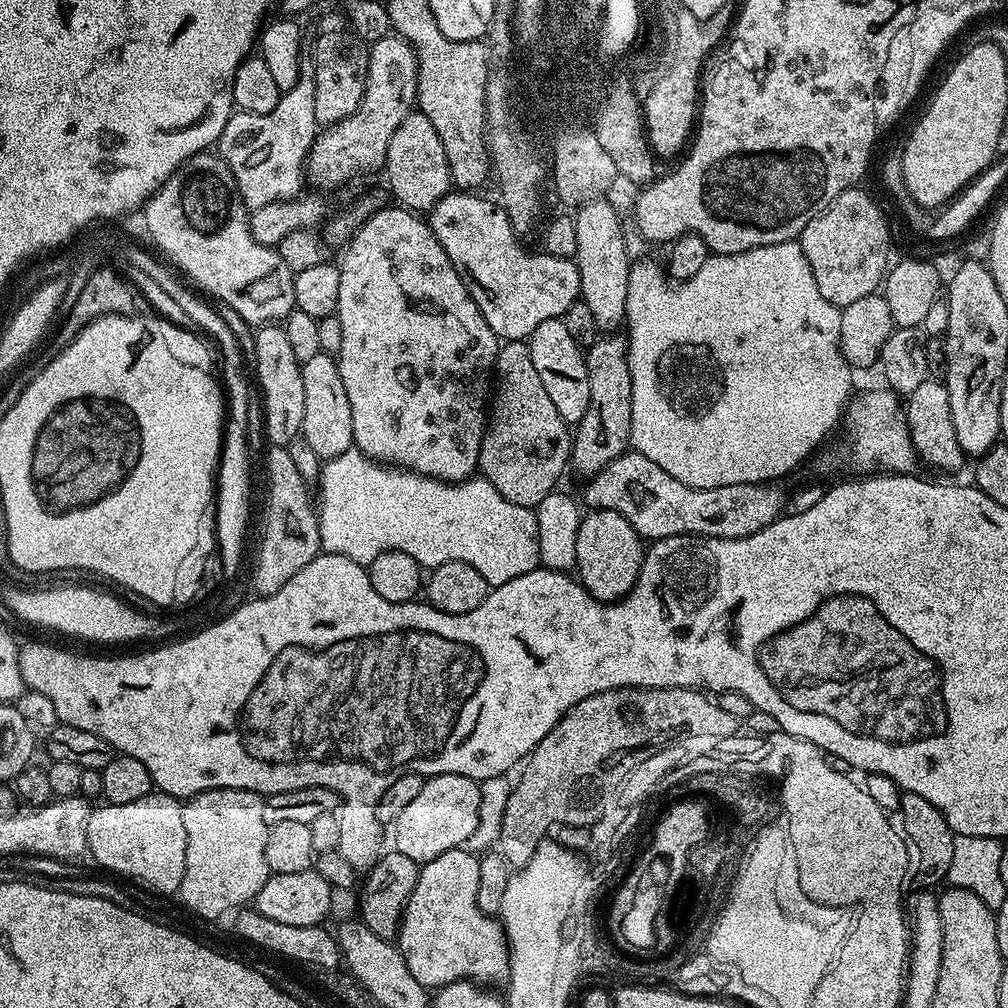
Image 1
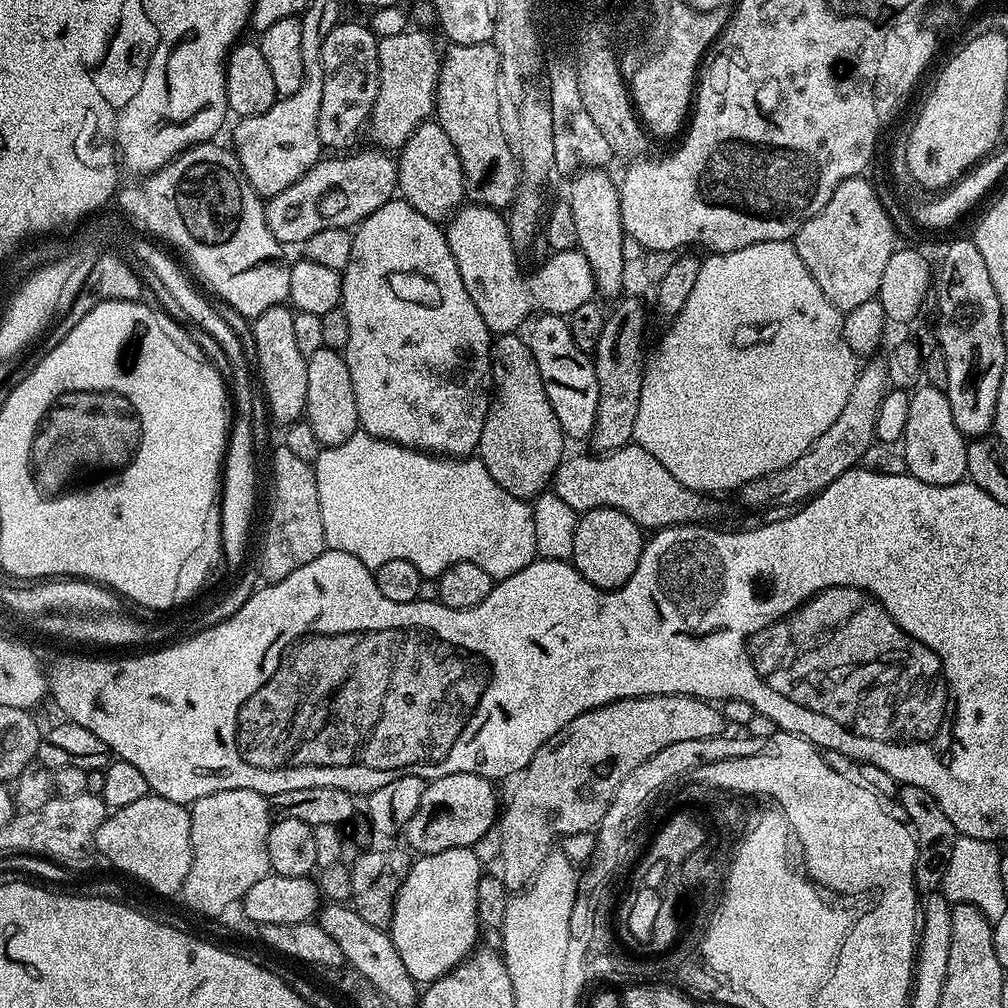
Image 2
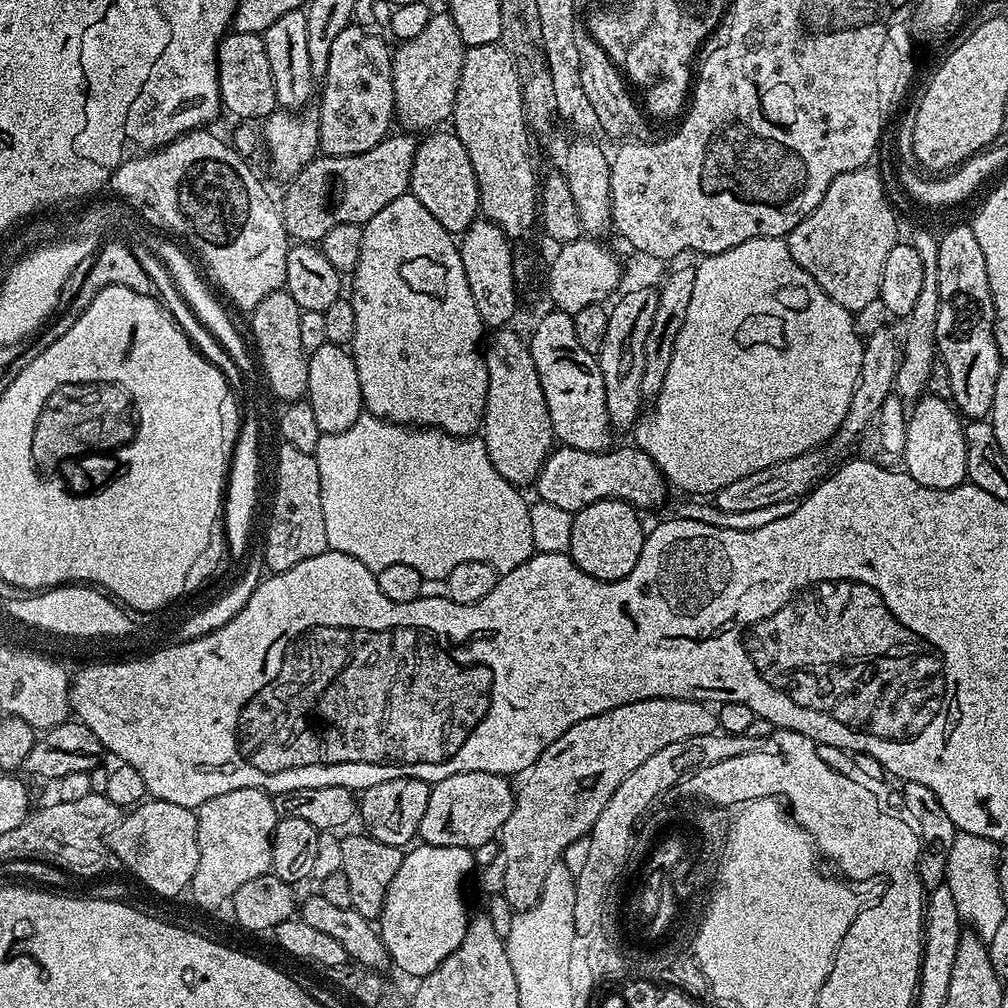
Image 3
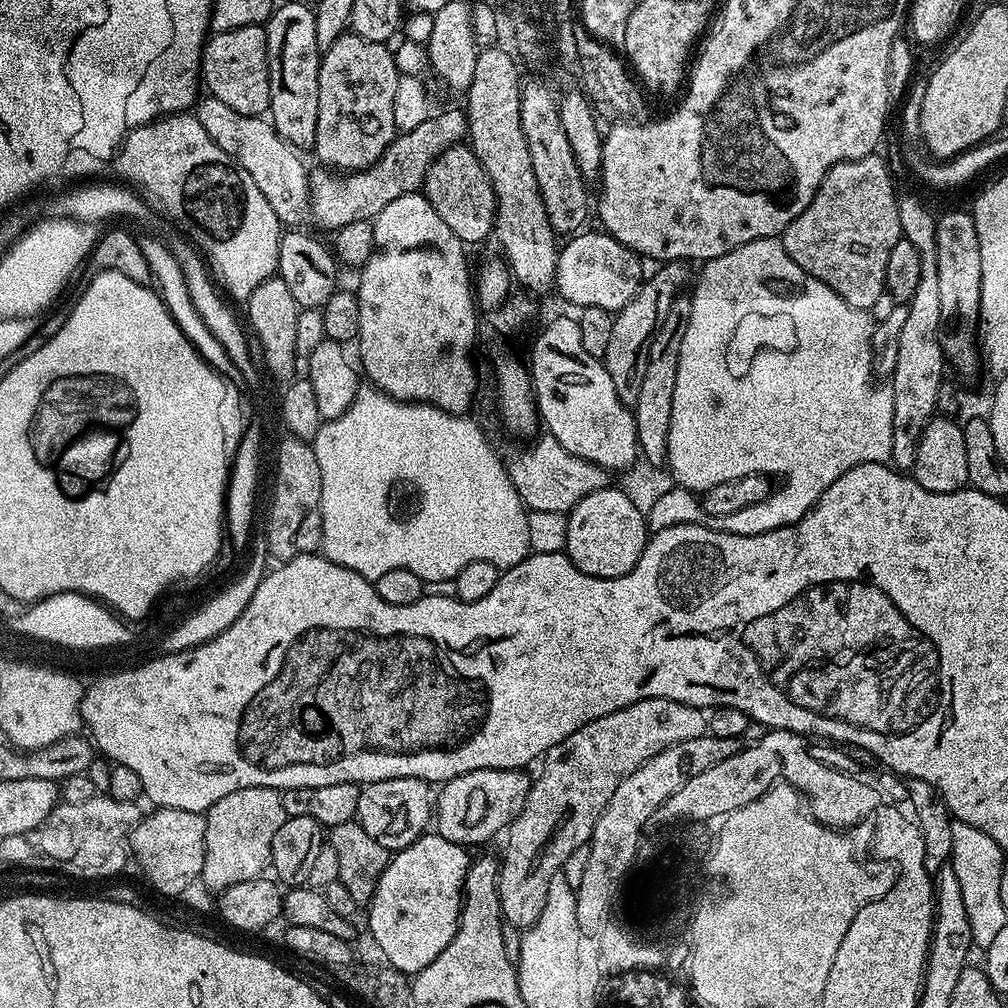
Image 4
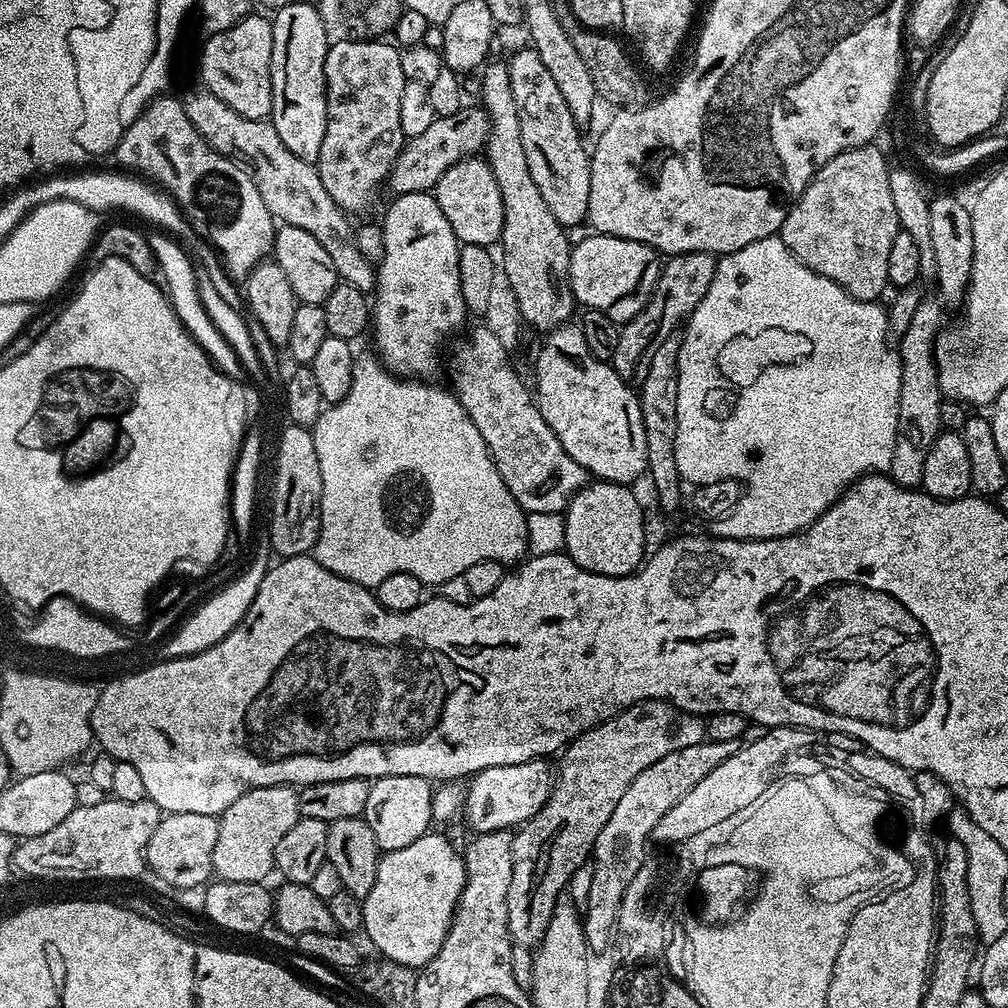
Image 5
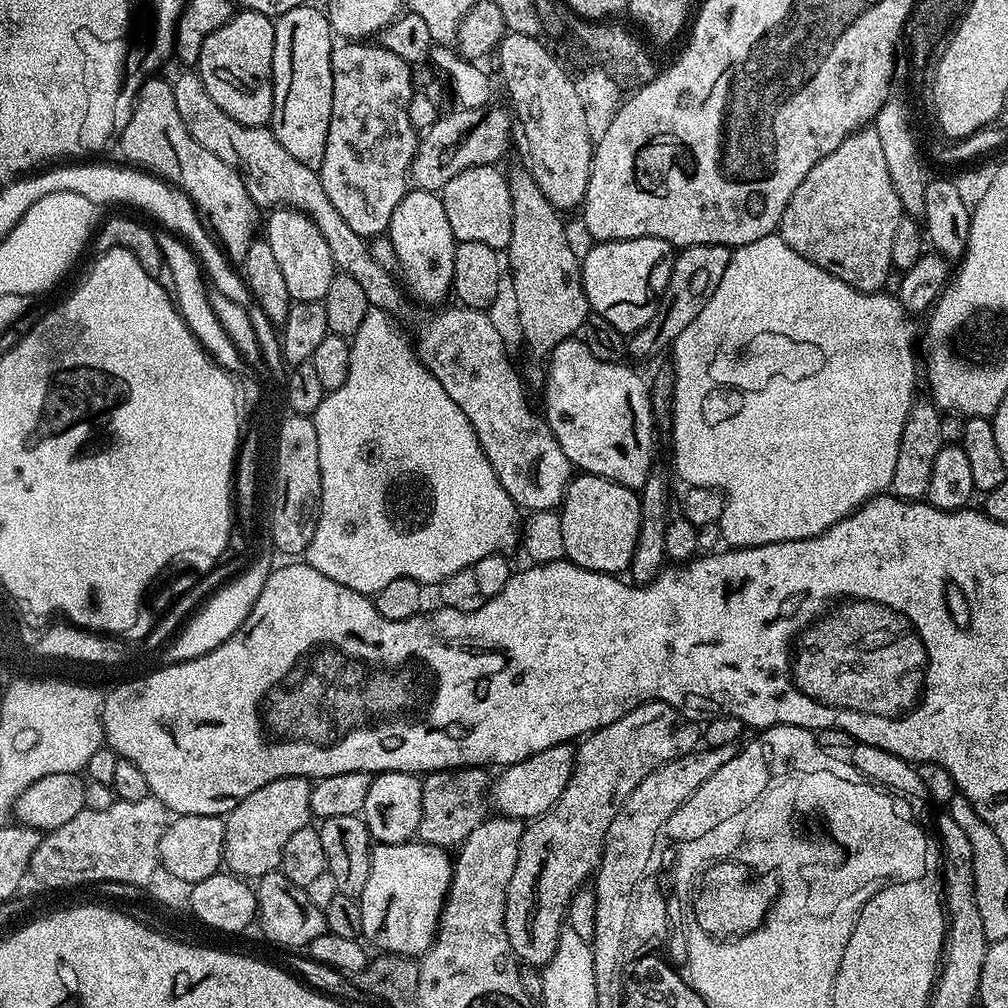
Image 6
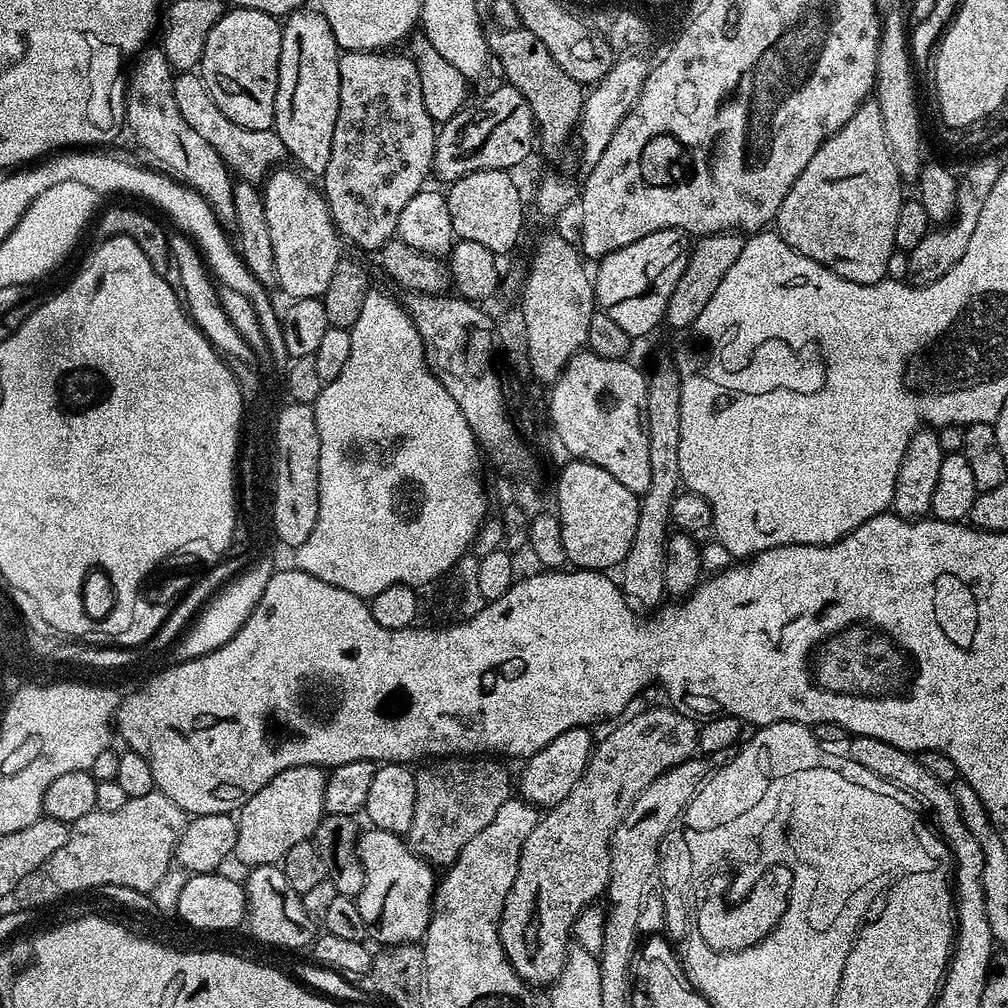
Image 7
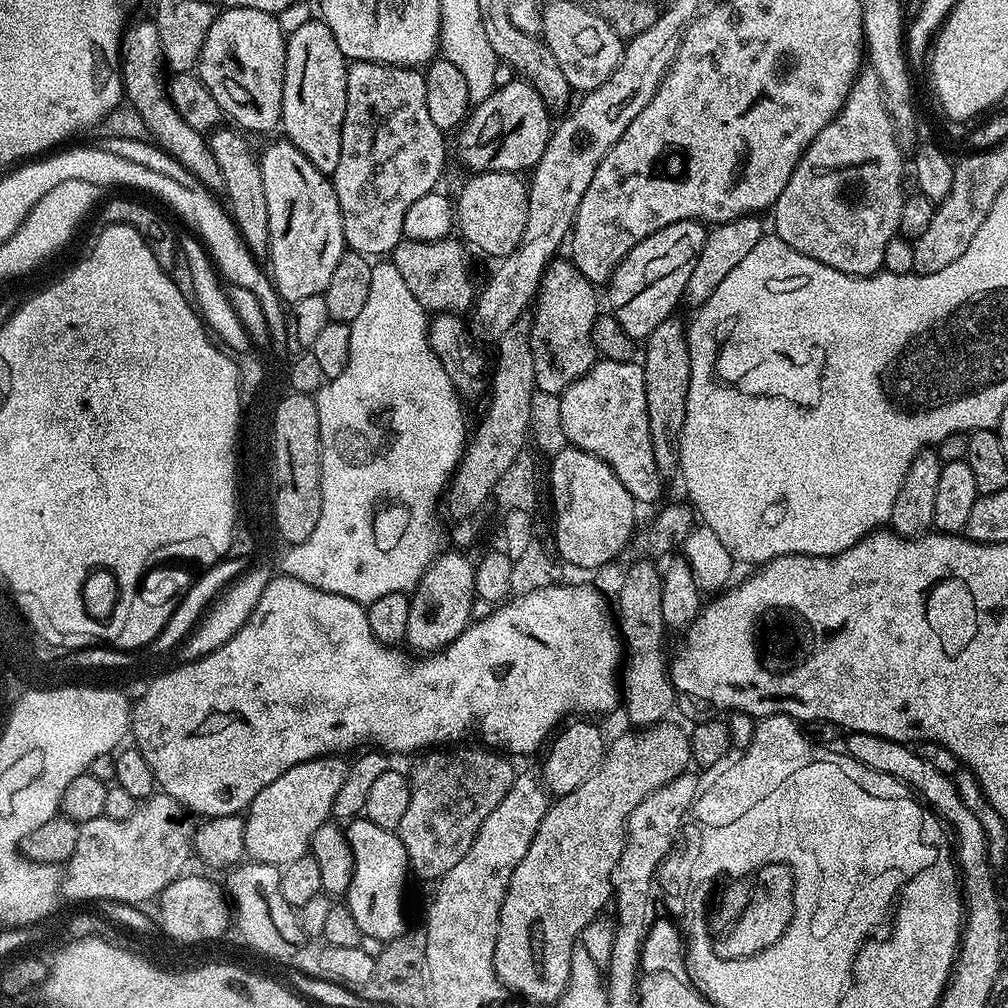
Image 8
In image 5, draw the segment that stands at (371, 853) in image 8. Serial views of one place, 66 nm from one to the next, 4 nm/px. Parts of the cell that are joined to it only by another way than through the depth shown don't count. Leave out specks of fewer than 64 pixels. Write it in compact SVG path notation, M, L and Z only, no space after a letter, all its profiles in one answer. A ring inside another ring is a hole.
M429 830L418 842L402 846L402 850L383 853L378 874L374 874L374 886L370 886L370 894L362 902L363 935L368 935L369 942L383 959L402 962L402 966L417 970L423 968L442 950L442 942L446 942L456 900L467 877L461 849L456 849L436 830Z

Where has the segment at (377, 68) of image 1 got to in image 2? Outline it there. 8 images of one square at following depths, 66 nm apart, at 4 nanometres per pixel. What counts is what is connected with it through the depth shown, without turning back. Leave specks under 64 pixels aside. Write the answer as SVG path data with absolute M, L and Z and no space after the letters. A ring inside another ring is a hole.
M428 30L416 31L420 32L392 32L379 37L380 93L372 111L370 132L372 128L373 145L384 150L403 148L416 127L433 115L436 106L442 52L436 49Z

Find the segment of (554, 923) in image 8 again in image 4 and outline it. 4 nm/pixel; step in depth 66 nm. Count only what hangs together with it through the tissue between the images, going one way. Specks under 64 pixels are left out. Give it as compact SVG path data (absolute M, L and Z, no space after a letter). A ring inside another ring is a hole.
M650 698L614 710L614 714L594 718L594 722L586 722L582 730L574 730L570 738L562 738L558 746L544 753L539 765L540 773L532 780L532 788L528 791L524 808L513 818L503 837L504 860L502 856L499 861L499 882L500 912L505 921L519 930L526 930L534 922L538 922L538 914L542 914L542 905L546 902L550 878L561 875L566 858L570 858L570 854L574 854L578 846L591 841L594 826L602 810L606 810L606 802L610 802L614 790L618 790L621 782L634 774L634 770L638 770L642 762L678 742L690 742L690 738L702 738L706 735L709 735L709 730L705 709L666 698Z

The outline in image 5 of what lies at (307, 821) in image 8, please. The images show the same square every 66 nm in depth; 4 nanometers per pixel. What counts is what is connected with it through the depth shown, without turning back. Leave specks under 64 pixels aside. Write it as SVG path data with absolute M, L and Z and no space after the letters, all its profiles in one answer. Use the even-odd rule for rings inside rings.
M275 784L265 788L249 788L230 806L221 812L218 826L218 842L214 842L212 871L226 882L261 883L264 875L273 871L276 847L282 842L286 830L302 819L300 798L295 787Z

